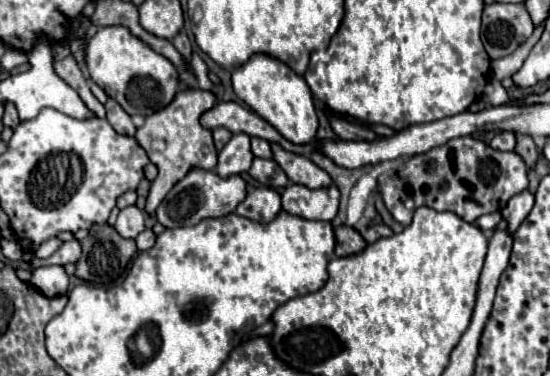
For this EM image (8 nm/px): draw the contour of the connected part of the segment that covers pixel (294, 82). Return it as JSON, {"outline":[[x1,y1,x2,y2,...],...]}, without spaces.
{"outline":[[256,53,244,65,238,65,232,71,232,85,236,95,262,119,266,119,272,127,276,127,288,141,292,143,310,143,316,137,318,117,312,101,310,87,304,77,296,75,286,63,280,59]]}

